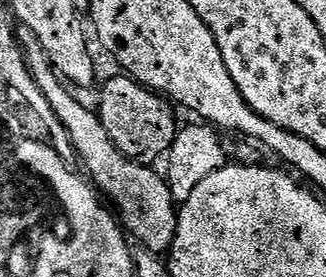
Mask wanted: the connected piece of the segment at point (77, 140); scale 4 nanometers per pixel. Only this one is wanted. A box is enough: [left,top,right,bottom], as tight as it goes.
[21,33,179,256]

